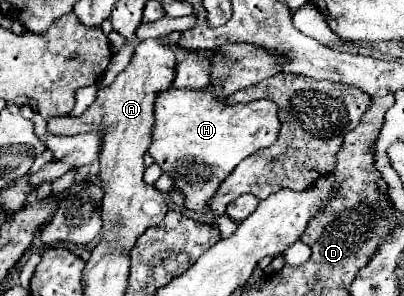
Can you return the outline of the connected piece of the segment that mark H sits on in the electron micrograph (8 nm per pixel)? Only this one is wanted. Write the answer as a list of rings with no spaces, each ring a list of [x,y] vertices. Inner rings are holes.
[[[212,84],[204,90],[168,88],[156,98],[154,142],[148,152],[182,192],[186,210],[208,216],[218,226],[222,238],[228,238],[238,224],[226,214],[214,214],[210,200],[218,192],[220,182],[224,182],[242,160],[274,144],[280,128],[278,104],[272,100],[228,104],[226,98],[216,98]],[[180,178],[188,186],[180,186]]]

